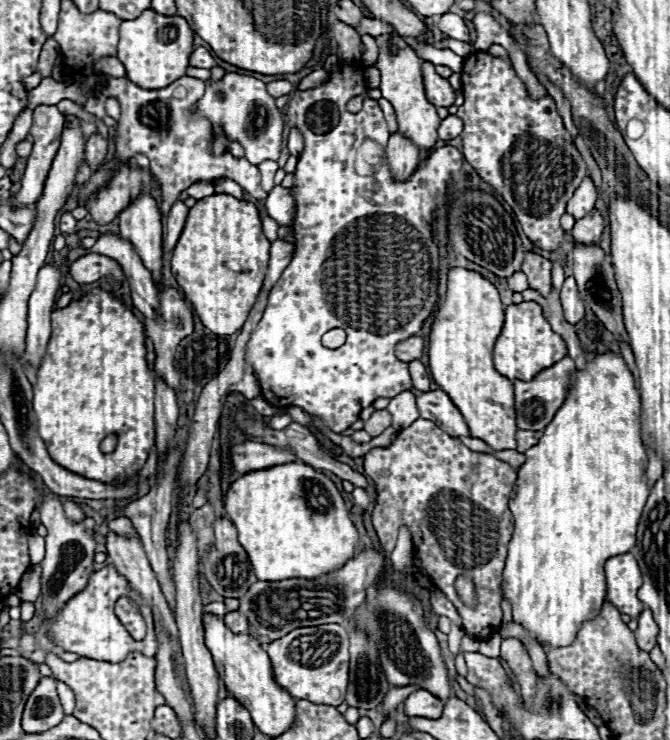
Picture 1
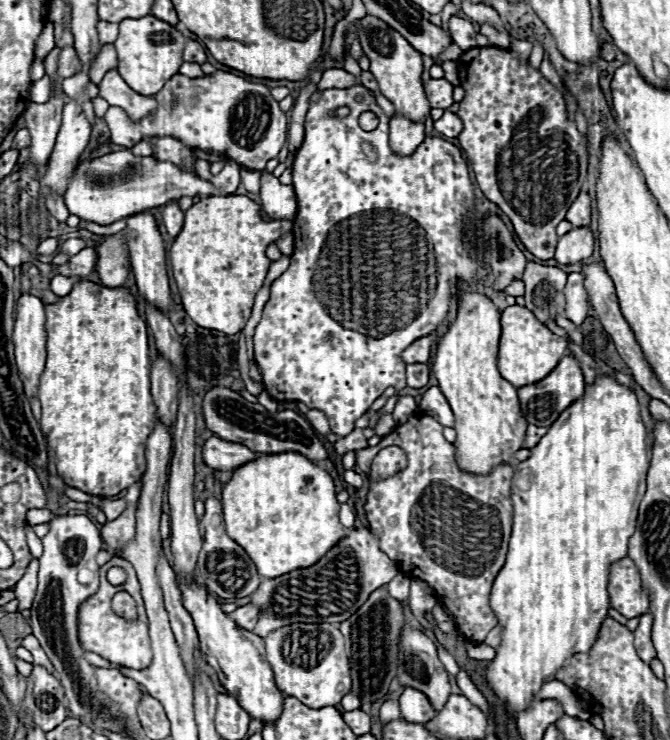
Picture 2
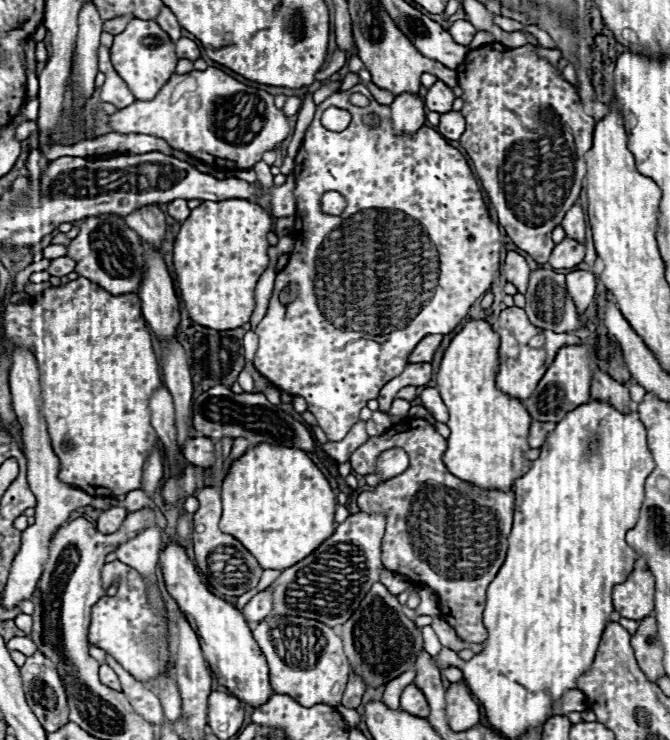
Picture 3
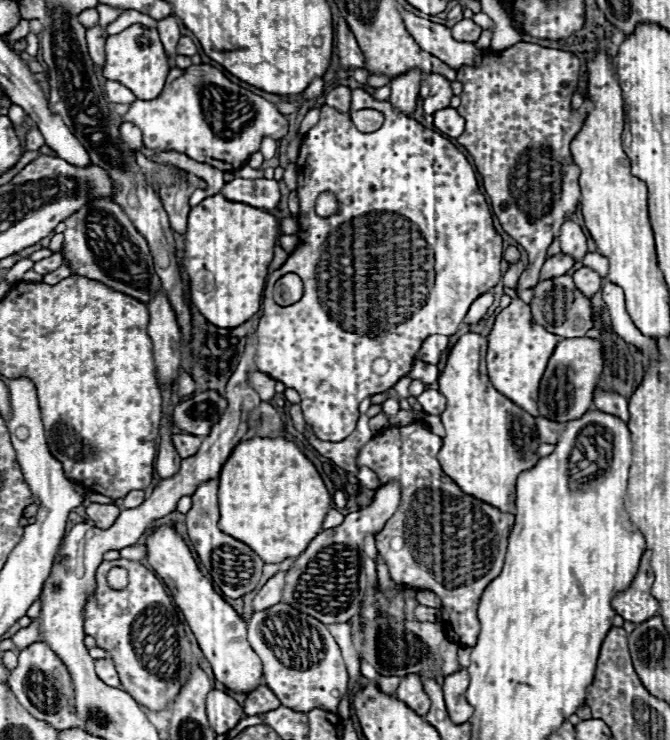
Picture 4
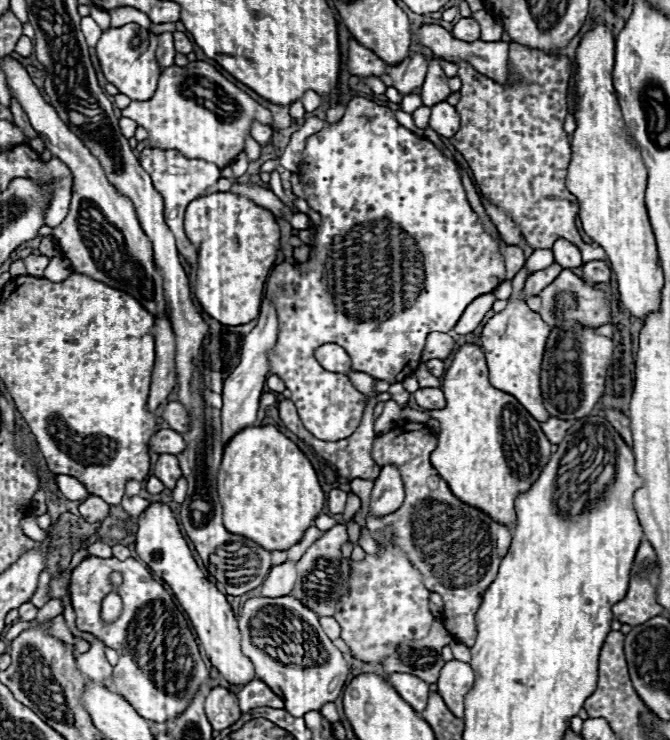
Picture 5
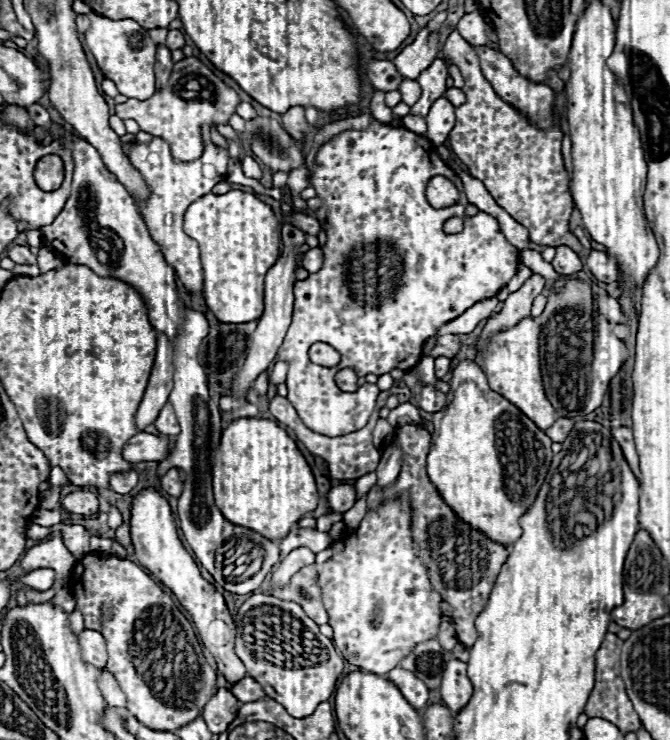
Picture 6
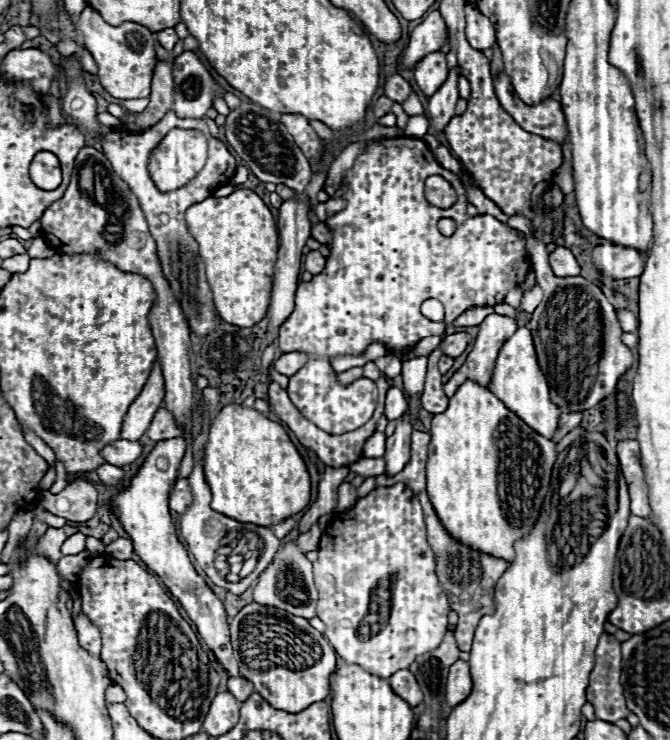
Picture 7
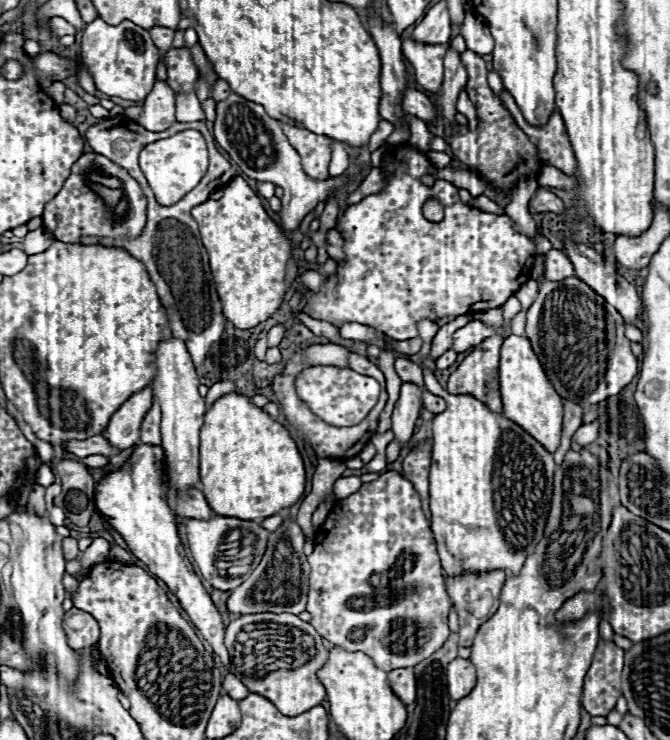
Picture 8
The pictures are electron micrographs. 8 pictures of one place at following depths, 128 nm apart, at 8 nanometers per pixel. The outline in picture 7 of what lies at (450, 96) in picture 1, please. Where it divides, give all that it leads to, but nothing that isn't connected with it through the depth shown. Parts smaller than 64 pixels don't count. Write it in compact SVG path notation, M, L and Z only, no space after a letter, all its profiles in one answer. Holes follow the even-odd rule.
M432 52L416 64L416 84L426 98L430 98L448 78L446 56L442 52ZM426 115L409 117L405 129L406 136L422 138L427 133L429 122Z

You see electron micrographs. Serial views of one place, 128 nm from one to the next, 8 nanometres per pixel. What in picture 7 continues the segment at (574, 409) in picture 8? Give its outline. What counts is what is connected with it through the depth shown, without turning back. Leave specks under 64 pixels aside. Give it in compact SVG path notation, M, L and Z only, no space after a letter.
M564 412L562 416L560 416L560 422L558 422L558 432L552 436L552 440L554 442L560 442L570 430L574 430L574 428L578 428L580 426L580 420L582 420L582 414L580 412Z

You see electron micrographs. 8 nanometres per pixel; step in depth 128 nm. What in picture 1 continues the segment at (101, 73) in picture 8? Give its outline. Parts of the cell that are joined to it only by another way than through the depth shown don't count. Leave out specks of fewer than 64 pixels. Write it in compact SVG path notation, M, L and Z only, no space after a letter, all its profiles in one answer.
M150 8L144 10L134 20L124 20L120 24L120 44L118 60L126 66L126 78L136 82L140 88L164 88L186 76L188 60L194 48L194 32L182 16L160 16Z

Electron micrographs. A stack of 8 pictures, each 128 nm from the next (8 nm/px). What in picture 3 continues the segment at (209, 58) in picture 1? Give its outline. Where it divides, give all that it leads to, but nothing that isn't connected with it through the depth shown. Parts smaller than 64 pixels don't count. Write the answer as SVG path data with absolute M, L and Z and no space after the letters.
M180 38L176 42L176 54L178 58L186 58L186 60L198 60L200 58L200 48L194 40L188 40L188 38Z

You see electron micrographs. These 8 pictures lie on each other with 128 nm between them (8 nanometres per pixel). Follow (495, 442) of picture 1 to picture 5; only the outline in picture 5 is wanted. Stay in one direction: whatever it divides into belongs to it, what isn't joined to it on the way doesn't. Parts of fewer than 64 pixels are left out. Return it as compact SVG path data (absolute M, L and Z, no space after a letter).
M462 344L458 348L450 368L442 378L442 392L448 402L446 408L430 412L440 422L438 448L430 456L432 466L448 482L450 490L458 500L474 508L480 508L496 522L510 526L516 520L516 512L514 512L516 496L520 492L526 492L536 482L544 464L550 460L552 444L540 430L540 424L522 408L522 404L514 396L508 396L506 392L492 388L492 384L488 382L484 352L476 344Z

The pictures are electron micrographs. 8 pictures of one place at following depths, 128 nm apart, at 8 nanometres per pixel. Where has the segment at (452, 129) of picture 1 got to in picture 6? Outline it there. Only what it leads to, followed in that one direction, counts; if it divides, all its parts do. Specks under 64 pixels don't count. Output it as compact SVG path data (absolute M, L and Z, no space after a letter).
M446 96L438 98L432 104L432 108L430 108L428 116L426 116L426 122L428 122L428 132L426 132L428 140L432 144L436 144L436 146L444 144L448 140L452 124L456 122L454 120L454 106L448 102Z

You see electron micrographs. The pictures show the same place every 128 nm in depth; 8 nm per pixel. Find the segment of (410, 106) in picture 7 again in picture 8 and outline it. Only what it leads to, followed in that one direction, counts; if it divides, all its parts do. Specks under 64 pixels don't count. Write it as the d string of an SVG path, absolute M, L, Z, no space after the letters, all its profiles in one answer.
M412 116L412 120L410 120L410 132L412 132L412 136L410 136L408 142L412 146L416 146L420 152L428 152L430 150L428 144L432 140L432 134L428 132L428 124L424 124L424 120Z

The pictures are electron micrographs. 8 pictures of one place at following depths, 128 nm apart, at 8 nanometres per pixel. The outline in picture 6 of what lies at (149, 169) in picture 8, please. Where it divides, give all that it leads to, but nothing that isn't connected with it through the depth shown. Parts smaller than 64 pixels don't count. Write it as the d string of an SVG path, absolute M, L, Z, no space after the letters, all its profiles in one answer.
M184 58L174 64L174 70L168 78L168 84L154 94L150 100L128 100L116 106L116 116L122 120L136 120L140 130L158 136L170 144L172 156L180 162L192 162L204 152L202 124L212 128L220 124L228 124L230 116L236 114L240 104L240 96L226 86L208 66L204 66L198 58Z

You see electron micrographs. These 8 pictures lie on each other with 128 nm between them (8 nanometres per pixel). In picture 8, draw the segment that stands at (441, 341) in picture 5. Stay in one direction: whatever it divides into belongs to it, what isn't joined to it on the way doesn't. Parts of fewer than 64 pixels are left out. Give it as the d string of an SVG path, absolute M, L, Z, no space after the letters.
M472 320L464 328L460 328L460 330L454 332L454 344L452 344L452 348L456 352L464 352L464 350L480 344L484 338L488 338L492 334L494 334L494 330L490 326L482 324L480 320Z

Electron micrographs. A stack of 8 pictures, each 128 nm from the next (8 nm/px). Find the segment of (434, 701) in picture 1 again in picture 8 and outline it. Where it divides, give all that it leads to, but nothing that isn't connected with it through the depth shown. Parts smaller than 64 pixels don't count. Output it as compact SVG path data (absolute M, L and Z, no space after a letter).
M398 668L398 670L388 672L388 682L394 694L404 704L412 704L416 700L416 678L412 674L412 668Z

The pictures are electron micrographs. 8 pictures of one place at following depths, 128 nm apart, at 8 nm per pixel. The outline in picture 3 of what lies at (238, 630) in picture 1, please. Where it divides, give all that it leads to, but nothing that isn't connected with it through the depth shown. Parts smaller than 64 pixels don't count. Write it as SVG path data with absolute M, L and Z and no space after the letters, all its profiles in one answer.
M266 588L242 608L242 614L246 622L260 622L270 614L270 610L272 610L272 588Z

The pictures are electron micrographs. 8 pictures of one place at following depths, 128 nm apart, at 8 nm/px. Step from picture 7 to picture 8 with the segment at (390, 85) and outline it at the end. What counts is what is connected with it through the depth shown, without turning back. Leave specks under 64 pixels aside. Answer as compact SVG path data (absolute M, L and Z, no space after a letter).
M406 88L404 90L402 108L404 108L404 112L414 114L428 124L434 124L434 120L436 120L436 110L432 106L432 100L426 94L418 92L416 88Z

